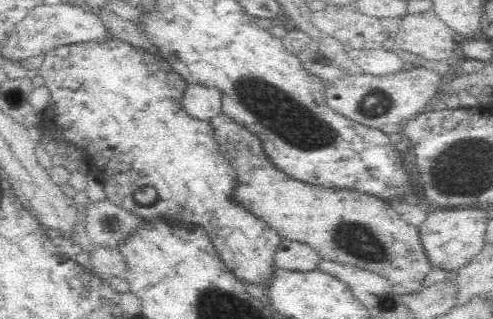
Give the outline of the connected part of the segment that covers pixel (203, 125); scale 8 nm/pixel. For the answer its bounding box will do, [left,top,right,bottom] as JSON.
[36,35,280,285]

